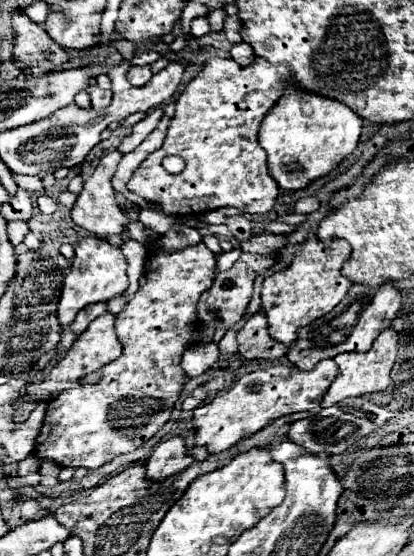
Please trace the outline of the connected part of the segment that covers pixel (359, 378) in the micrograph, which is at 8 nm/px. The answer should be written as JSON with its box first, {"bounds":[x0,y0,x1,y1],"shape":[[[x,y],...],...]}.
{"bounds":[321,328,397,408],"shape":[[[391,328],[379,334],[379,338],[373,342],[373,348],[369,352],[365,352],[365,354],[345,352],[345,354],[335,356],[333,360],[339,366],[339,374],[333,380],[333,384],[329,386],[329,390],[325,392],[321,406],[325,408],[325,406],[333,406],[349,396],[363,396],[363,394],[373,394],[373,392],[385,390],[391,382],[389,374],[391,374],[391,368],[395,364],[395,358],[397,358],[397,332]]]}

